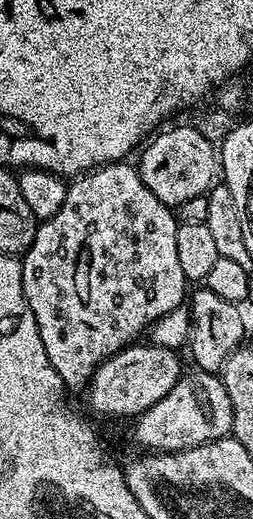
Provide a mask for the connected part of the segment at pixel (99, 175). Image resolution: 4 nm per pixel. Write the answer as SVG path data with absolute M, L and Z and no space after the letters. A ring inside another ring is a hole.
M117 162L106 164L102 168L94 168L82 176L75 177L68 184L66 202L62 202L62 210L58 210L58 214L54 214L54 218L43 221L37 227L34 242L30 246L30 250L24 253L20 264L20 291L34 314L34 322L38 322L38 334L42 338L42 346L46 346L46 358L50 358L50 366L54 366L54 370L58 370L58 378L62 378L65 389L87 389L88 381L96 373L98 365L111 358L120 349L127 348L133 342L139 341L143 337L140 336L143 332L145 335L160 318L185 303L186 281L182 274L182 265L178 263L177 223L173 209L167 204L158 202L158 198L154 198L154 194L150 194L150 190L146 190L146 182L142 182L139 171L133 165L131 168L128 162Z

